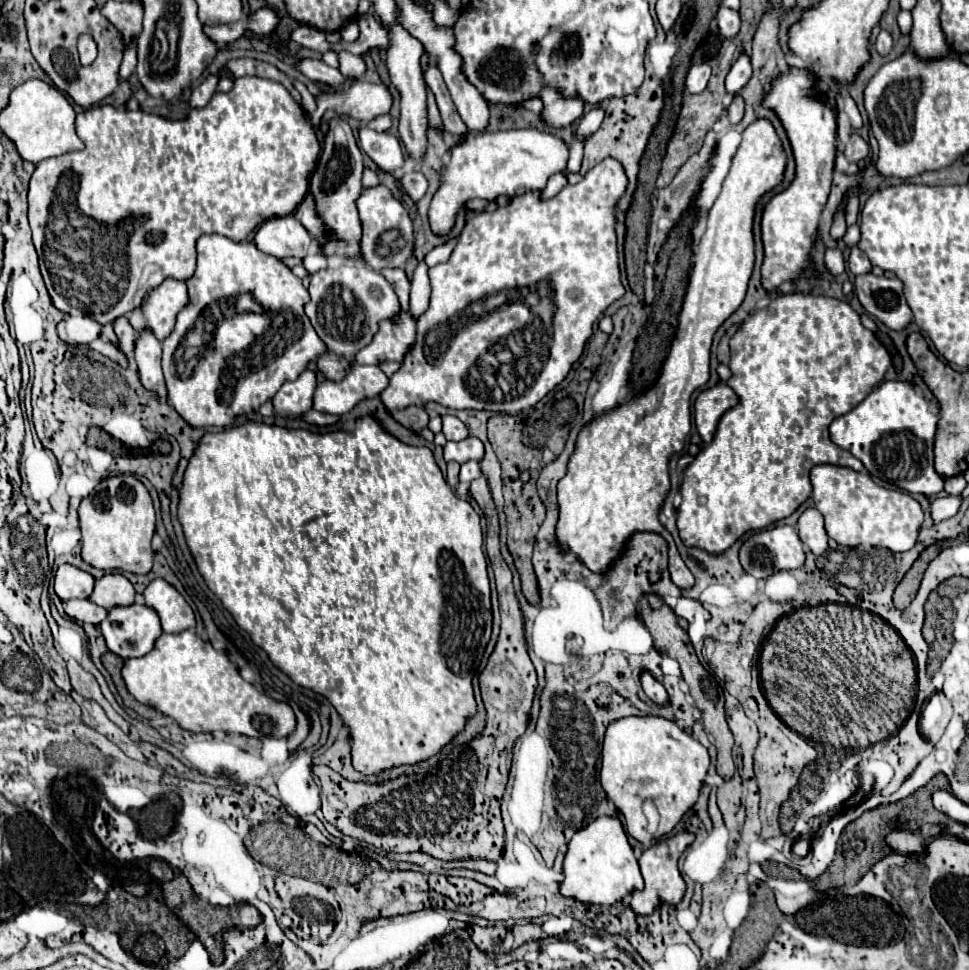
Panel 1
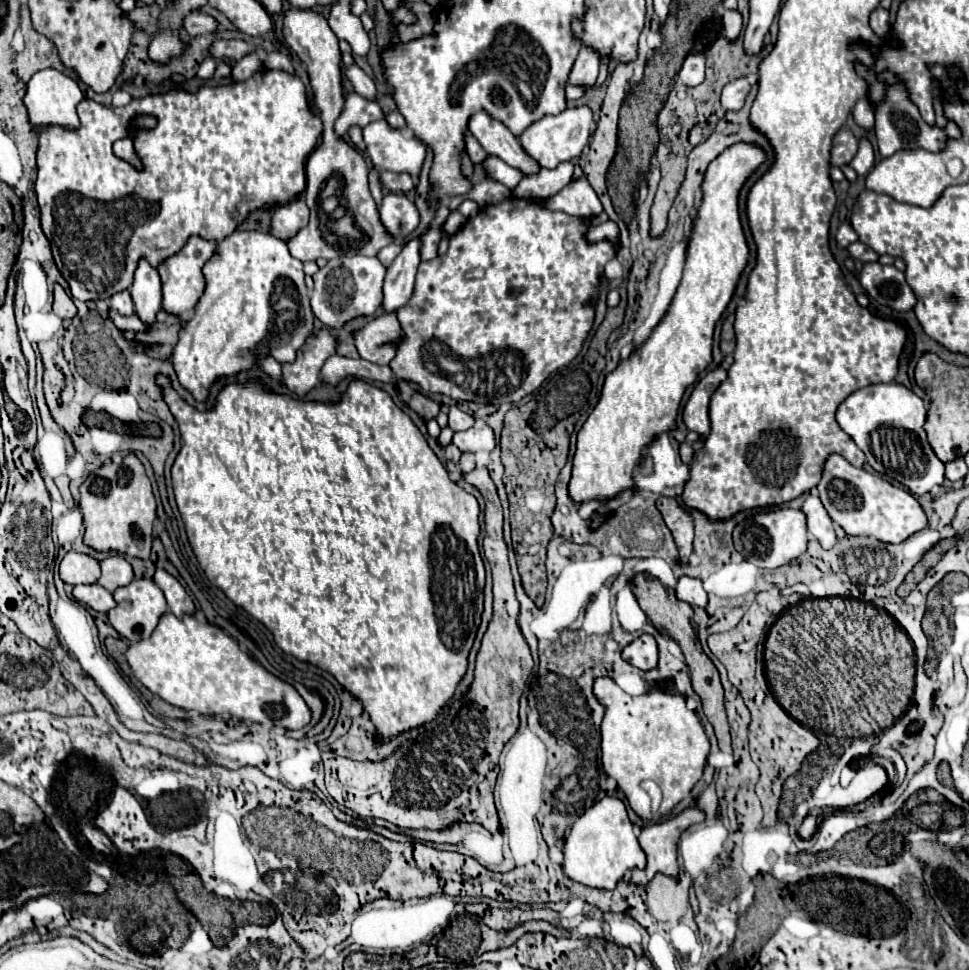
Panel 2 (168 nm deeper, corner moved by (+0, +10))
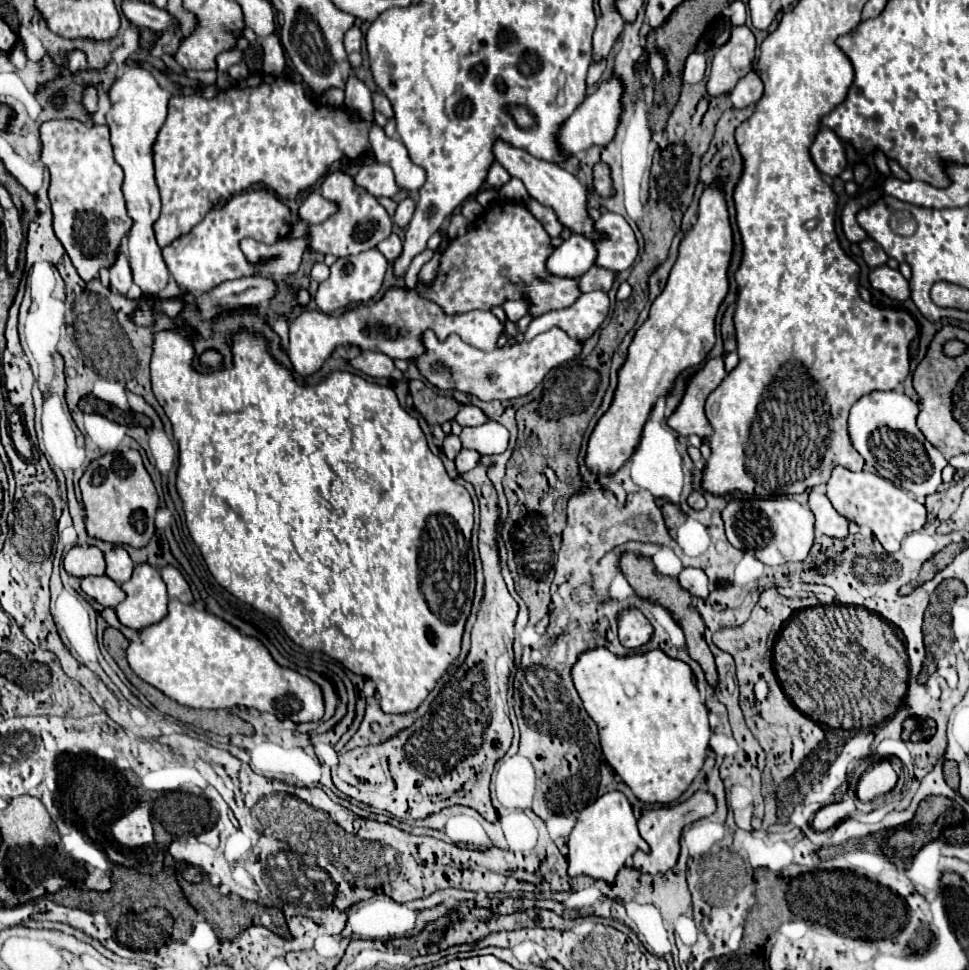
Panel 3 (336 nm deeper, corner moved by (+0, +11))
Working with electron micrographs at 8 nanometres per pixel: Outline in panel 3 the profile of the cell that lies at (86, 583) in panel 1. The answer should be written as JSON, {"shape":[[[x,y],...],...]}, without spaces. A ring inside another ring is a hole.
{"shape":[[[76,545],[64,557],[64,569],[72,577],[90,577],[90,575],[104,575],[106,563],[104,555],[98,547],[90,545]]]}

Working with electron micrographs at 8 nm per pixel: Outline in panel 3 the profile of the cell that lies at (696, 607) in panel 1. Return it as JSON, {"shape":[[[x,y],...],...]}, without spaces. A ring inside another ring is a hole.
{"shape":[[[686,567],[678,575],[678,581],[692,597],[700,597],[700,599],[708,597],[708,577],[706,577],[706,573],[702,569]]]}

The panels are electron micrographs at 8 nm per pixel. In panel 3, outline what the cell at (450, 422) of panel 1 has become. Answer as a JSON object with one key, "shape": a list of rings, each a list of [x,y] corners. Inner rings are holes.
{"shape":[[[464,405],[464,407],[456,413],[456,417],[454,417],[454,421],[456,421],[460,427],[466,427],[466,425],[482,425],[486,419],[488,419],[488,417],[482,413],[482,409],[478,409],[478,407],[474,407],[474,405]]]}

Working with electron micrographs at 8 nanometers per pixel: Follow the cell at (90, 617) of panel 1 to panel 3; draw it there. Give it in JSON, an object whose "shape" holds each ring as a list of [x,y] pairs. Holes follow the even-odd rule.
{"shape":[[[102,575],[102,577],[84,577],[80,587],[88,597],[98,601],[102,607],[116,607],[126,597],[124,591],[120,589],[120,585],[116,585],[106,575]]]}

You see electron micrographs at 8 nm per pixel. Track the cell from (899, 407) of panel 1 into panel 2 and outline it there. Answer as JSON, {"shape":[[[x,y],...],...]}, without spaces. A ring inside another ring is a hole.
{"shape":[[[872,384],[854,392],[840,404],[836,420],[840,428],[854,438],[854,442],[866,454],[868,464],[878,474],[898,480],[914,496],[922,496],[934,486],[944,484],[944,464],[936,458],[922,428],[926,422],[926,404],[902,384]],[[886,454],[888,466],[884,464]]]}

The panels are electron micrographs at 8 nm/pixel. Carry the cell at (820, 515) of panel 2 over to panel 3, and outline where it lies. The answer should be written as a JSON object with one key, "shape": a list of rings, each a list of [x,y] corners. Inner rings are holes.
{"shape":[[[818,485],[810,491],[808,507],[812,509],[812,513],[816,517],[816,521],[814,521],[816,531],[820,531],[828,537],[834,537],[834,539],[844,539],[848,535],[848,521],[834,511],[822,485]]]}

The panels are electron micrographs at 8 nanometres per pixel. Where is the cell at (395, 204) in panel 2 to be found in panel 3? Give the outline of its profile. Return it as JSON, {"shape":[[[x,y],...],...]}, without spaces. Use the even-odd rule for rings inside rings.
{"shape":[[[408,197],[402,199],[402,201],[398,203],[398,207],[396,207],[394,217],[392,217],[394,225],[398,225],[398,227],[406,227],[406,225],[410,223],[410,219],[412,219],[412,213],[414,213],[414,201],[408,199]]]}

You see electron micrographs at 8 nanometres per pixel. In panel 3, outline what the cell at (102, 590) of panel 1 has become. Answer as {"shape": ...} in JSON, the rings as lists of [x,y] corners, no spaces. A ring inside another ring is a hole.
{"shape":[[[114,547],[112,551],[106,553],[106,575],[114,583],[118,585],[126,583],[132,577],[132,571],[134,571],[134,563],[124,547]]]}

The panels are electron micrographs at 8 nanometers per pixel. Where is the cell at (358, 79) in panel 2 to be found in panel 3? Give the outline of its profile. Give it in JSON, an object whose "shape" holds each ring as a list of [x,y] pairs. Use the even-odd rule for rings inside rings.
{"shape":[[[374,91],[374,93],[372,93],[372,103],[374,103],[374,109],[380,111],[382,115],[386,115],[388,119],[394,117],[394,113],[392,113],[392,105],[390,105],[388,97],[386,97],[382,91]]]}

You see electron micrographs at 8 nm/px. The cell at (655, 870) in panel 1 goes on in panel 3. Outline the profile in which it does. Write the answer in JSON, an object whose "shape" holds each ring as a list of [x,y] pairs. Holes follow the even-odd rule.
{"shape":[[[696,791],[688,801],[682,801],[678,805],[672,807],[664,807],[664,809],[652,809],[642,813],[640,821],[638,821],[638,829],[642,839],[650,845],[650,853],[636,851],[633,855],[633,867],[643,873],[664,873],[668,869],[672,869],[678,861],[678,853],[680,853],[680,833],[688,823],[694,823],[702,817],[710,817],[716,811],[716,801],[708,791]]]}

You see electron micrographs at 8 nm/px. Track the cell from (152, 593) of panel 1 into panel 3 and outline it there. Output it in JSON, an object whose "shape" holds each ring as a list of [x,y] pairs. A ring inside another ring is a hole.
{"shape":[[[166,565],[166,567],[160,569],[160,573],[162,573],[162,579],[164,579],[166,587],[168,587],[170,597],[176,597],[182,603],[192,603],[192,591],[190,591],[186,579],[182,577],[182,573],[176,567]]]}

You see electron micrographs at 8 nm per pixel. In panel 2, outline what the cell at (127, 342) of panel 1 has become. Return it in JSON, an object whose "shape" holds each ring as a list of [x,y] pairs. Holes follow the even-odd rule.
{"shape":[[[122,290],[120,294],[112,294],[112,298],[110,298],[110,308],[118,310],[122,316],[134,314],[134,302],[132,302],[132,298],[130,298],[130,292],[128,292],[128,290]]]}

